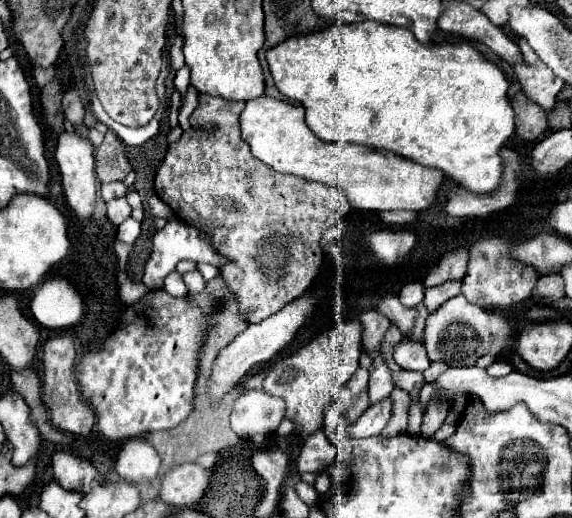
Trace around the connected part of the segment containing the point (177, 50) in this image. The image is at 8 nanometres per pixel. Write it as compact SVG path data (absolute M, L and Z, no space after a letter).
M175 33L175 41L173 41L173 45L171 45L171 49L169 49L169 55L171 55L171 65L173 65L173 75L185 65L185 61L183 61L183 39L181 39L181 35L179 33Z

